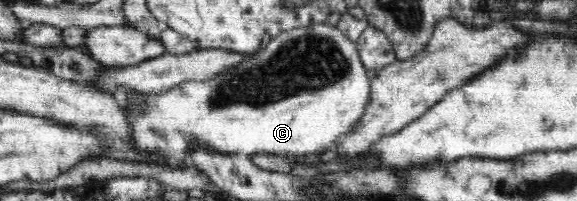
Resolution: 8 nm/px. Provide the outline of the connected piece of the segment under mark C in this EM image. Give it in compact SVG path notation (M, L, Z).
M324 22L289 29L268 39L264 49L238 61L236 65L222 69L213 77L181 81L160 93L148 92L148 96L142 100L146 108L136 108L136 104L130 104L132 143L140 155L158 153L164 159L162 164L140 163L170 170L186 166L190 138L198 138L202 145L208 144L220 152L247 159L260 155L310 158L336 144L362 120L371 98L369 74L359 57L356 43L352 43L336 27Z

